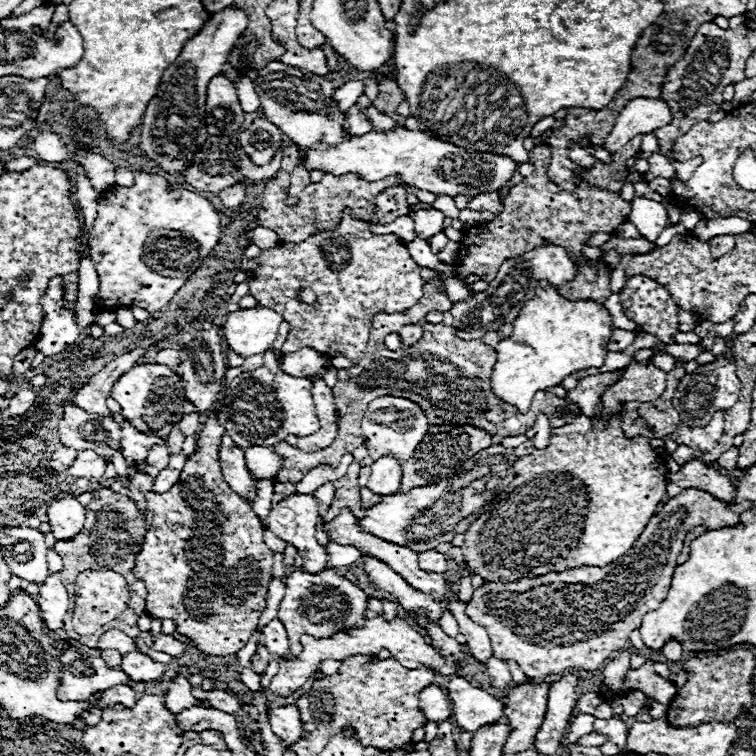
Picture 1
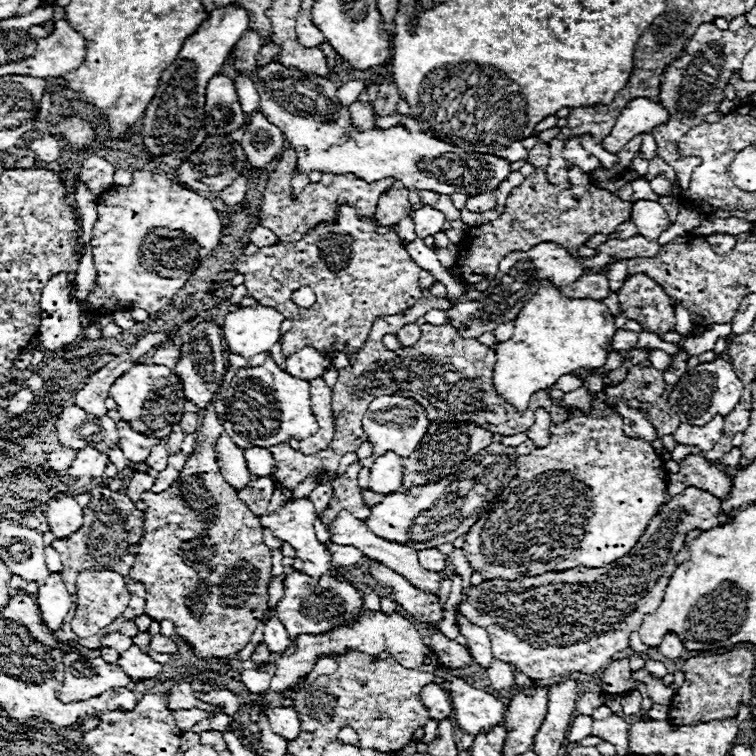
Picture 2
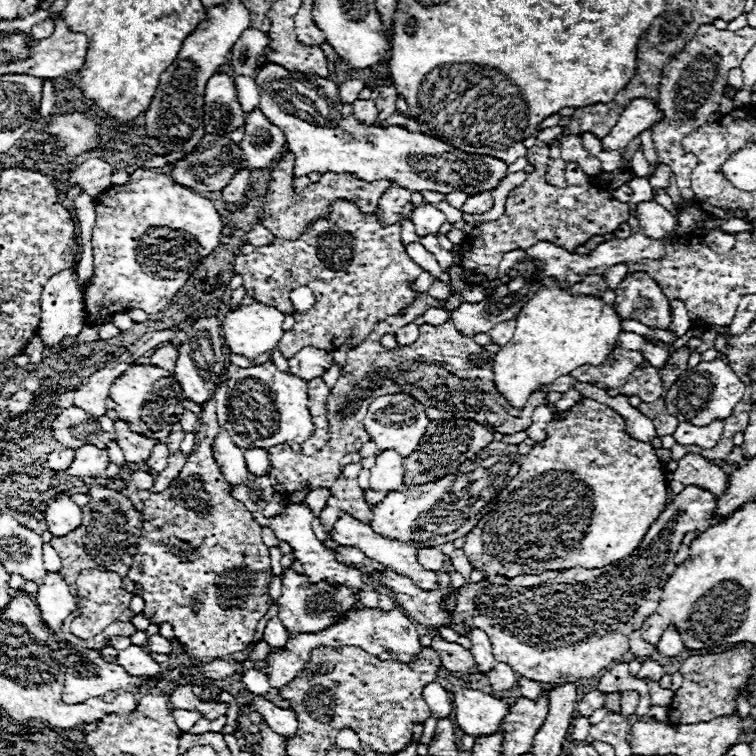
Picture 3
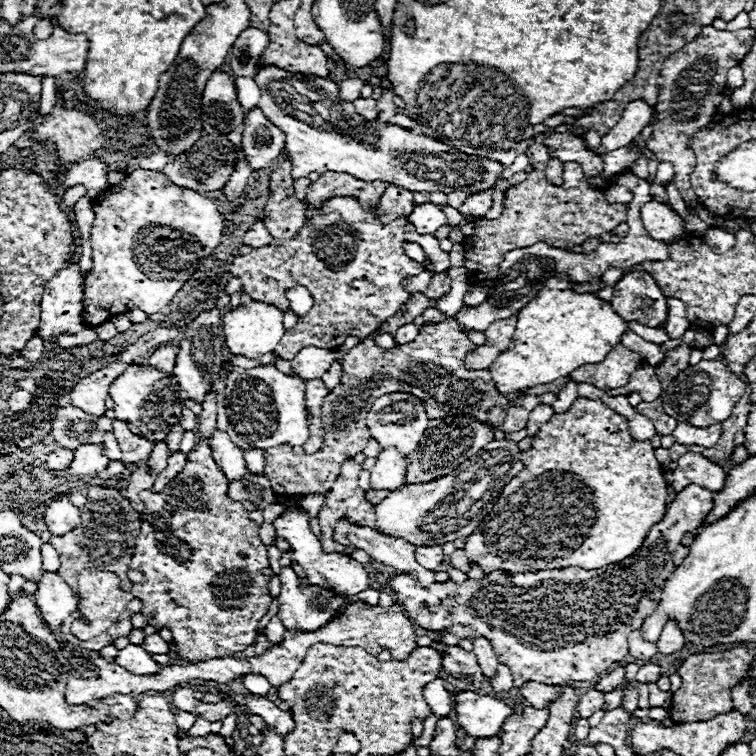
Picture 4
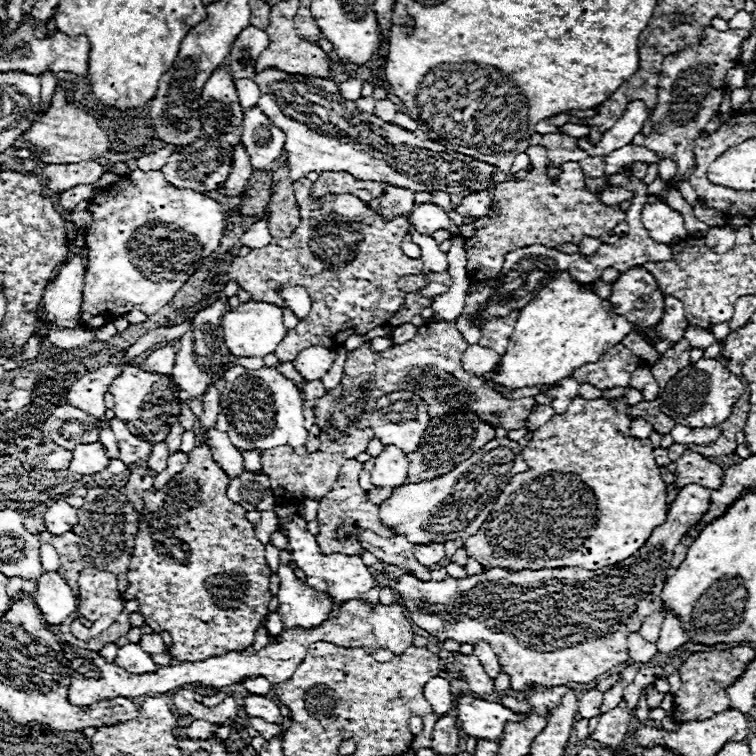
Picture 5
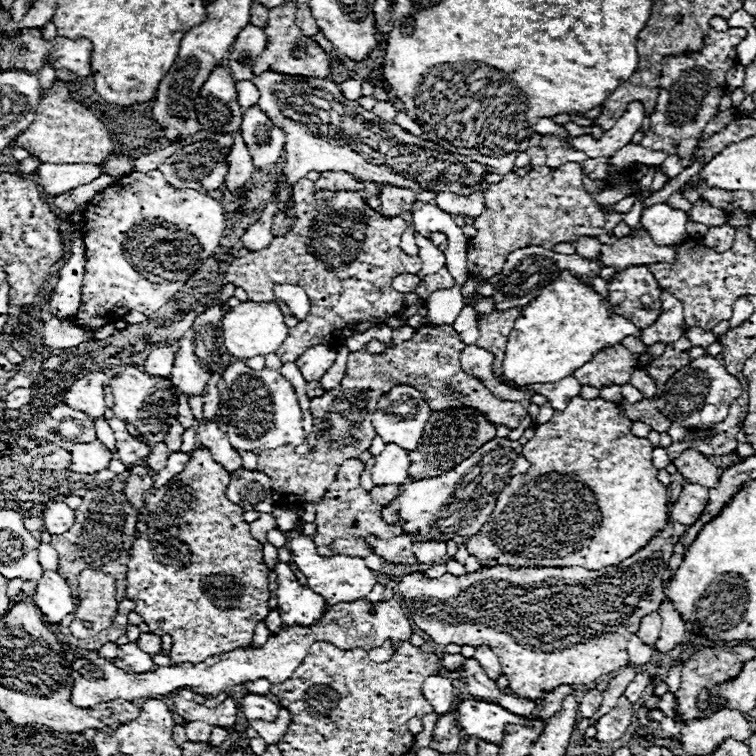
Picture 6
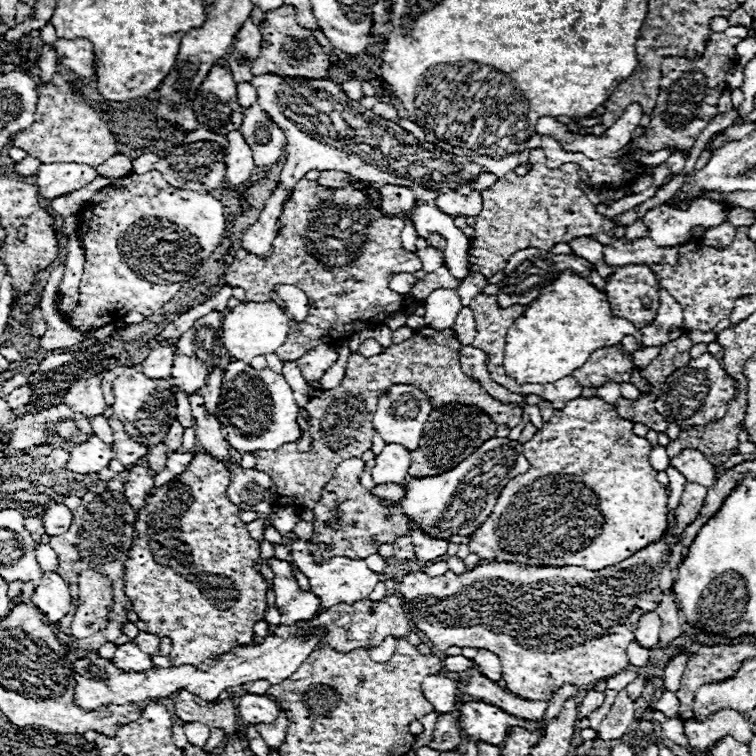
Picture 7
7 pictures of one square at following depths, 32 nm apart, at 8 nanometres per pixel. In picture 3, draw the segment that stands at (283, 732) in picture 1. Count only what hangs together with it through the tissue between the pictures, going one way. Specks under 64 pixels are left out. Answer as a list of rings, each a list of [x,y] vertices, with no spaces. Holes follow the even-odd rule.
[[[258,696],[250,702],[252,710],[256,710],[264,720],[266,724],[280,736],[292,736],[296,732],[296,718],[294,718],[294,712],[292,710],[282,710],[278,706],[274,706],[272,702],[268,702],[266,698]]]

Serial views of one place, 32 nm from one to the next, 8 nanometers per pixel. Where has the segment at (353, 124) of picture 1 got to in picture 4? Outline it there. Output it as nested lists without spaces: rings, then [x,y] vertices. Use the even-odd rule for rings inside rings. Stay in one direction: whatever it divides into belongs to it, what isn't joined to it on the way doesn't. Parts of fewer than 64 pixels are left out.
[[[358,98],[356,102],[354,102],[354,106],[356,106],[356,112],[358,114],[362,114],[362,116],[366,116],[368,120],[372,120],[372,118],[376,118],[376,100],[374,98]]]

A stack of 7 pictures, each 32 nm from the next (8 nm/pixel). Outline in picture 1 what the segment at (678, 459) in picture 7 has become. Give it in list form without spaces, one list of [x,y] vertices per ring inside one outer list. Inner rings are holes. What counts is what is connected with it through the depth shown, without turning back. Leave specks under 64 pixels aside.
[[[692,458],[690,462],[680,466],[680,472],[668,476],[668,496],[676,496],[688,486],[700,486],[700,490],[708,490],[716,494],[716,498],[728,502],[734,498],[734,486],[730,480],[714,466],[704,464],[700,458]]]

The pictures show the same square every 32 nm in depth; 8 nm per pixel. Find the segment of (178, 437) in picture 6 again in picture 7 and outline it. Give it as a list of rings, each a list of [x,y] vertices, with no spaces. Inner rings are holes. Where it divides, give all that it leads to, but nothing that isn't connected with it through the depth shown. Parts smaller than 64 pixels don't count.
[[[174,420],[172,426],[170,426],[170,430],[168,430],[168,434],[166,434],[166,438],[164,438],[164,444],[168,446],[170,452],[176,452],[176,450],[180,448],[180,444],[182,444],[182,434],[184,434],[184,428]]]

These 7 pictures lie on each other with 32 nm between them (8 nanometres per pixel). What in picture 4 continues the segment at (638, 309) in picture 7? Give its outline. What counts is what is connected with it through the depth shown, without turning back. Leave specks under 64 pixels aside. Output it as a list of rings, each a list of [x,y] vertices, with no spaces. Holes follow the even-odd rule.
[[[630,270],[614,286],[612,310],[628,322],[656,328],[666,320],[666,296],[648,272]]]

